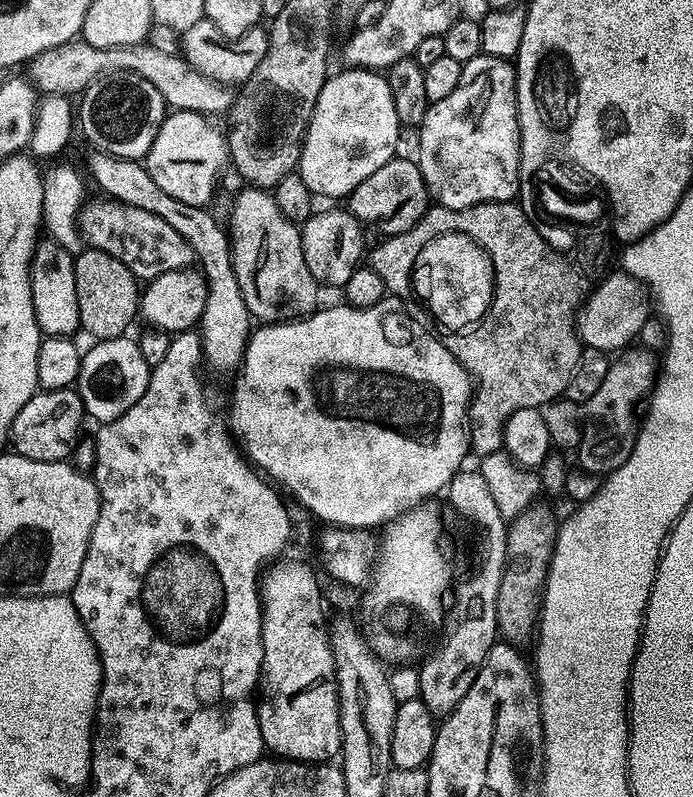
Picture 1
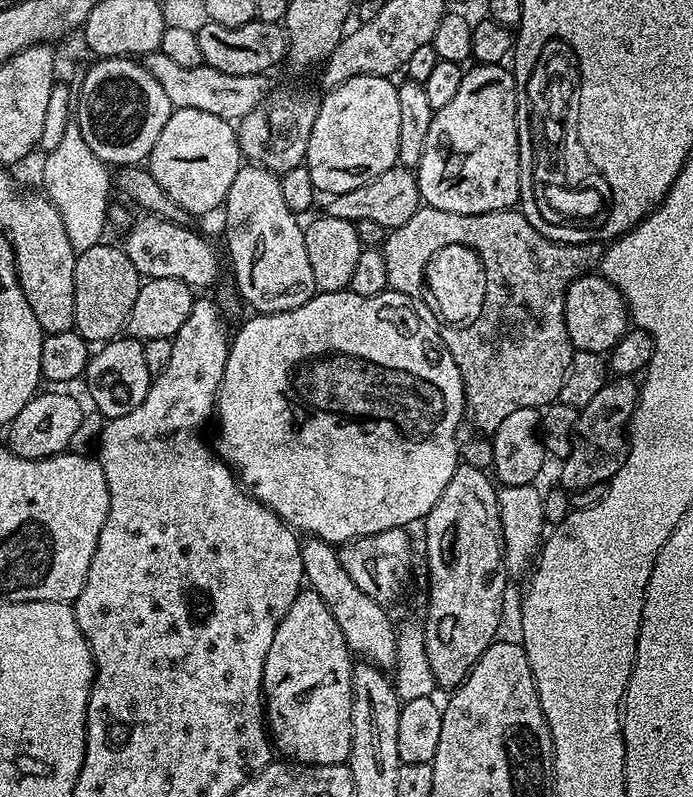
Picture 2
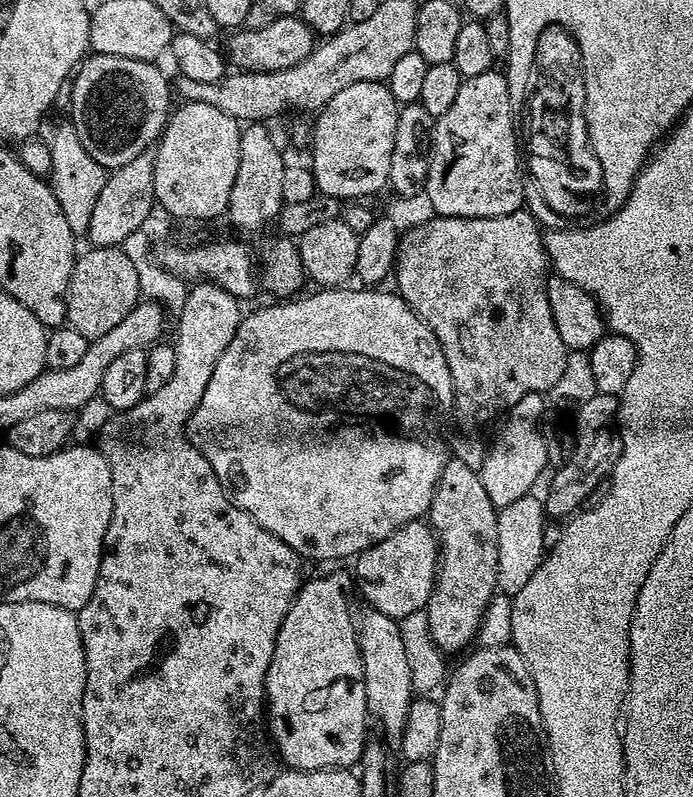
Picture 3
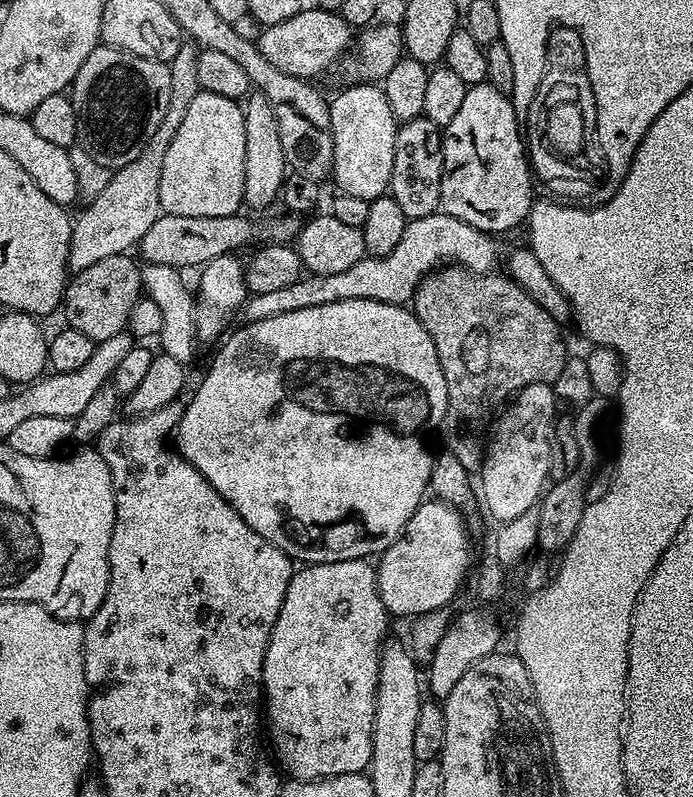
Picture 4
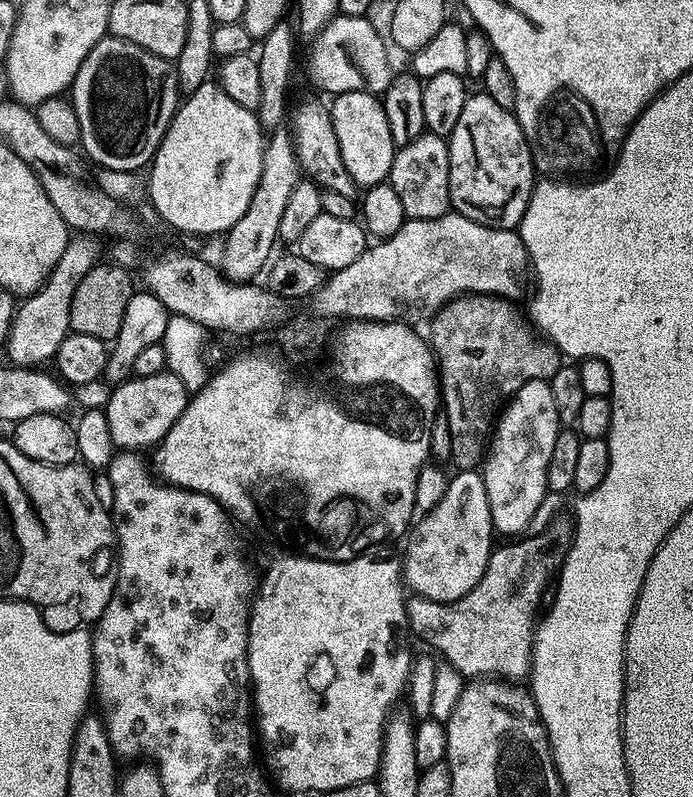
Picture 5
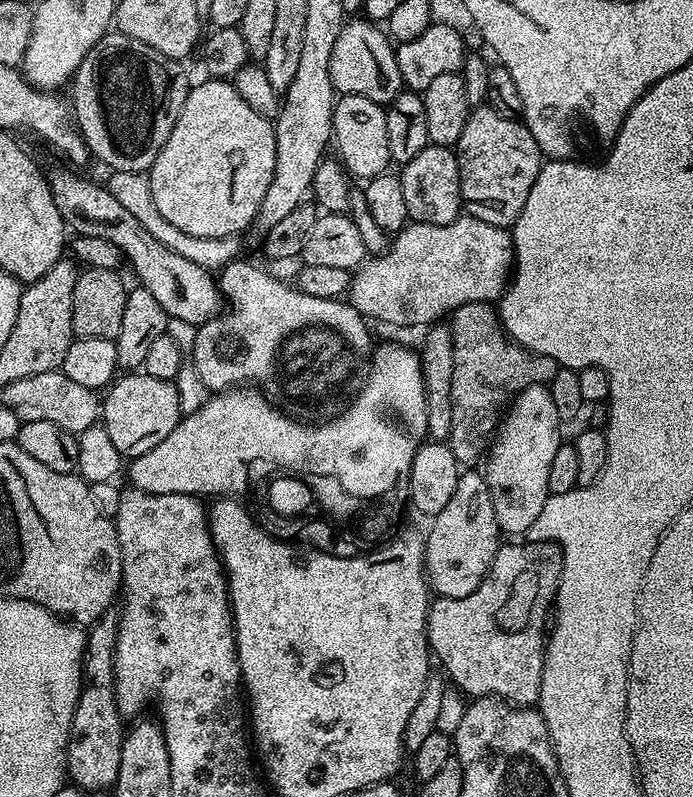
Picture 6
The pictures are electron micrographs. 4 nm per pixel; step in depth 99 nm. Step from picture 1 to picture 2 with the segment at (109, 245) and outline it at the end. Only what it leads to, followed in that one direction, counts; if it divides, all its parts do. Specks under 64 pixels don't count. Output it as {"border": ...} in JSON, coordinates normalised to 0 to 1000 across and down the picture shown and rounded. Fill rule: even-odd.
{"border":[[[208,274],[185,291],[176,302],[180,319],[208,349],[251,349],[277,358],[278,363],[304,363],[313,355],[317,326],[312,316],[283,291],[276,291],[260,279],[235,274]],[[312,351],[312,353],[310,353]],[[307,355],[307,356],[306,356]],[[306,356],[306,358],[304,358]]]}

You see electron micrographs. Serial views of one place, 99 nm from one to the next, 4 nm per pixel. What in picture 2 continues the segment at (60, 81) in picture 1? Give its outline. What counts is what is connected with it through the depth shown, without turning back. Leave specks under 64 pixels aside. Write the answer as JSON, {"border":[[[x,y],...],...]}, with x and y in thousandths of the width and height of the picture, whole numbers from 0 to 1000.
{"border":[[[229,63],[214,66],[206,72],[205,79],[216,93],[222,93],[222,98],[234,108],[240,123],[245,123],[250,137],[297,138],[297,143],[309,143],[330,153],[348,151],[361,138],[367,138],[369,130],[377,130],[390,114],[385,94],[326,93],[320,88],[300,84],[296,79],[278,85],[257,83],[257,78],[240,73],[240,68],[234,68]]]}

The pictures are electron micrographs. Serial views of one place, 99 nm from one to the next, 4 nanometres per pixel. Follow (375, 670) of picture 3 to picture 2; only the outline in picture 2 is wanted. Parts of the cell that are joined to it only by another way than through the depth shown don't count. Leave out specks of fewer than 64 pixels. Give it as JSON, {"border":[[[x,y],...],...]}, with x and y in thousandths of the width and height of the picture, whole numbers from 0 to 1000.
{"border":[[[440,671],[433,678],[433,694],[443,737],[456,743],[459,750],[470,755],[476,770],[482,770],[482,780],[488,780],[502,807],[504,818],[521,829],[541,833],[550,841],[564,839],[571,831],[573,802],[567,777],[563,778],[554,769],[543,748],[522,745],[522,740],[517,740],[511,725],[505,725],[505,720],[499,720],[499,714],[494,711],[486,684],[457,673]]]}

